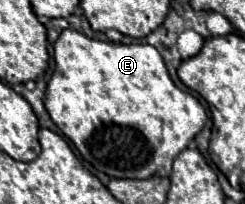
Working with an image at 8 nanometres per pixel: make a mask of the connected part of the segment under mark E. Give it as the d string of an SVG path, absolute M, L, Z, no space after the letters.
M66 28L54 42L54 62L56 66L46 86L44 106L52 122L74 142L80 156L112 178L170 176L174 158L204 126L206 110L192 94L174 86L160 52L150 44L102 42L74 28Z

